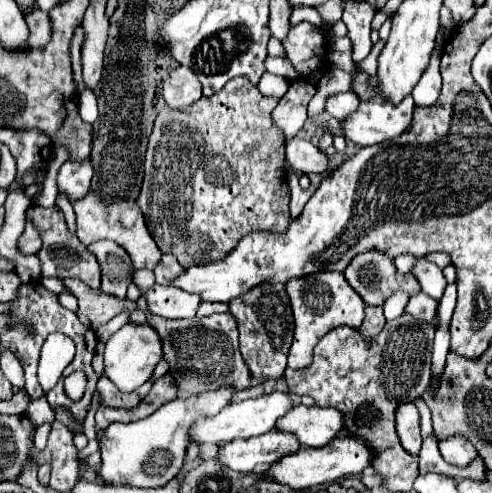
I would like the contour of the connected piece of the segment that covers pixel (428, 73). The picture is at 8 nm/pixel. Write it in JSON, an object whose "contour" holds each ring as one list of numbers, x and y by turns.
{"contour":[[434,51,428,69,424,71,424,75,418,81,416,89,412,91,412,97,414,97,414,101,416,101,418,107,434,105,436,103,436,97,440,95,440,83,442,83,442,79,440,79,438,65,440,65,440,53]]}

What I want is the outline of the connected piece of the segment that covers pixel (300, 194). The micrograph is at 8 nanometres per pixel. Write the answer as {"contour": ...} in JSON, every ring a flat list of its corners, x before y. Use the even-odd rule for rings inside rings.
{"contour":[[288,171,286,179,288,179,288,185,290,185,290,213,292,213,292,219,296,219,302,213,308,199,314,195,314,187,302,189,298,185,298,175,294,175,292,171]]}

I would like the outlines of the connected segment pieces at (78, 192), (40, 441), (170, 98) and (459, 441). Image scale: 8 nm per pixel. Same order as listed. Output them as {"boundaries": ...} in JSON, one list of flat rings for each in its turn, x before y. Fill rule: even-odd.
{"boundaries":[[[90,159,84,163,74,163,66,161,56,177,58,183,58,193,66,195,68,201,78,201,90,191,90,179,92,179,92,165]],[[44,423,40,427,38,427,34,436,34,444,37,449,43,450,45,448,50,431,50,423]],[[176,67,164,81,164,99,172,109,188,109,202,97,202,87,196,73,190,67]],[[450,437,450,439,444,439,438,443,440,447,440,453,442,457,450,463,450,465,456,465,456,467,468,467,476,457,476,449,470,445,470,441,466,437]]]}

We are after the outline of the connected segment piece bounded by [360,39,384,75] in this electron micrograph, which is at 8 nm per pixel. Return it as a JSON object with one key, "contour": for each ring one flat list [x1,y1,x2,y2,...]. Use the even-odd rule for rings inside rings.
{"contour":[[380,39,380,41,378,41,374,47,372,47,370,55,368,55,364,61,360,61,360,67,362,67,366,73,370,73,370,75,376,75,376,59,378,59,378,55,380,55,382,47,384,47,384,41]]}

